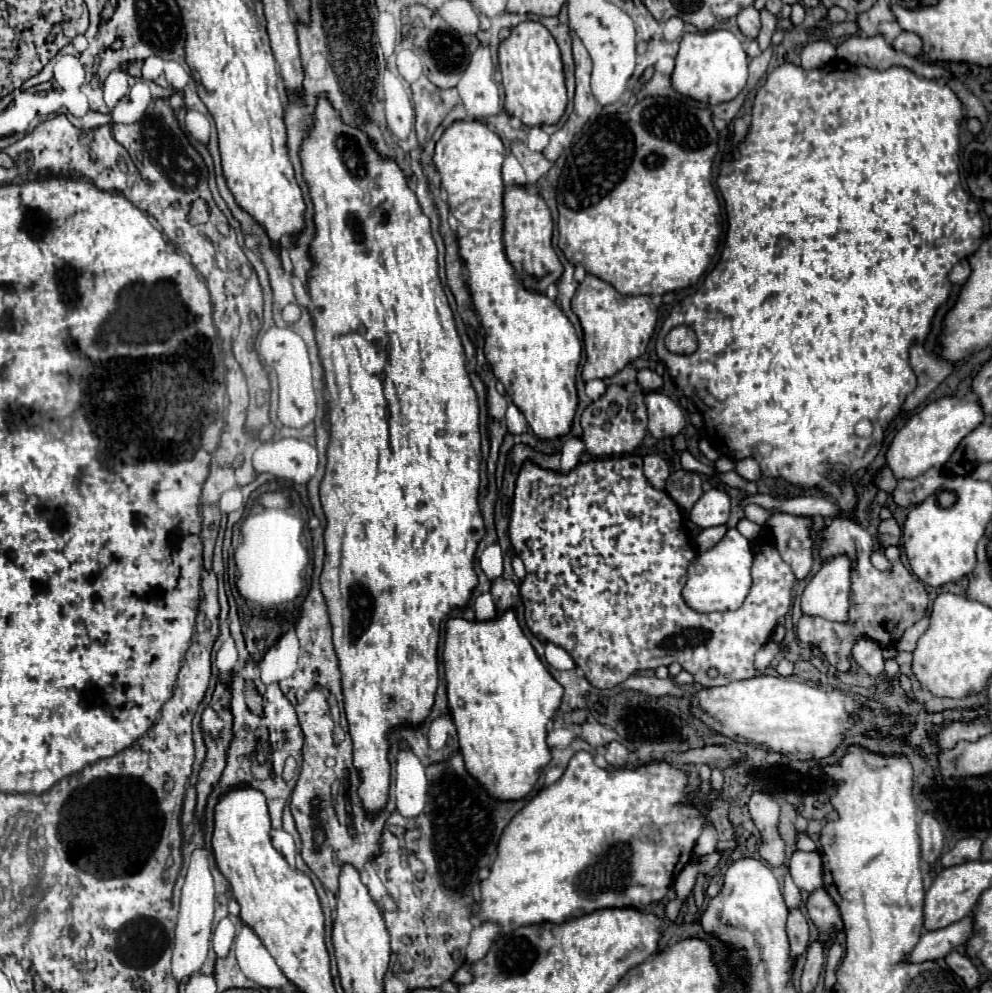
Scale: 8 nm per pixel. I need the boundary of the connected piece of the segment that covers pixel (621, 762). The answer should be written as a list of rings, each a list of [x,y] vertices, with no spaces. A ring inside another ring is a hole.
[[[611,742],[607,746],[607,754],[605,754],[605,760],[611,764],[611,766],[625,766],[629,762],[629,750],[619,744],[619,742]]]

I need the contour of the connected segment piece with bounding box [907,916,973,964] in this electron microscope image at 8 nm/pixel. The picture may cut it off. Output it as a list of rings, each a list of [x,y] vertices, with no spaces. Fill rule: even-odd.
[[[971,916],[963,918],[961,922],[953,922],[941,930],[933,930],[933,932],[925,932],[917,946],[907,954],[907,962],[925,962],[925,960],[939,960],[945,958],[951,948],[965,944],[965,940],[969,938],[973,930],[973,920]]]

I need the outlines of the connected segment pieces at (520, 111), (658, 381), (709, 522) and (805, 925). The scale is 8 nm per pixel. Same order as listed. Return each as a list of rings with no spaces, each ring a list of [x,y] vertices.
[[[525,20],[511,30],[511,36],[499,46],[499,70],[503,74],[505,110],[517,116],[527,128],[555,124],[567,108],[567,88],[561,52],[551,32],[533,20]]]
[[[643,368],[643,370],[637,372],[637,382],[639,382],[639,386],[641,386],[643,390],[647,390],[647,392],[659,390],[659,388],[663,386],[663,378],[661,378],[659,374],[655,374],[653,370],[649,370],[649,368]]]
[[[711,488],[697,500],[689,518],[699,528],[711,528],[711,526],[727,524],[729,512],[731,512],[731,500],[727,492]]]
[[[789,910],[787,932],[791,940],[791,954],[801,956],[809,944],[809,922],[801,910]]]

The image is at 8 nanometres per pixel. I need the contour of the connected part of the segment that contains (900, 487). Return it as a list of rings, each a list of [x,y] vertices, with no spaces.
[[[927,470],[925,474],[913,478],[913,480],[899,480],[895,492],[893,492],[893,500],[899,506],[913,506],[913,504],[921,504],[929,494],[935,494],[941,484],[943,484],[945,476],[941,474],[941,470]]]

